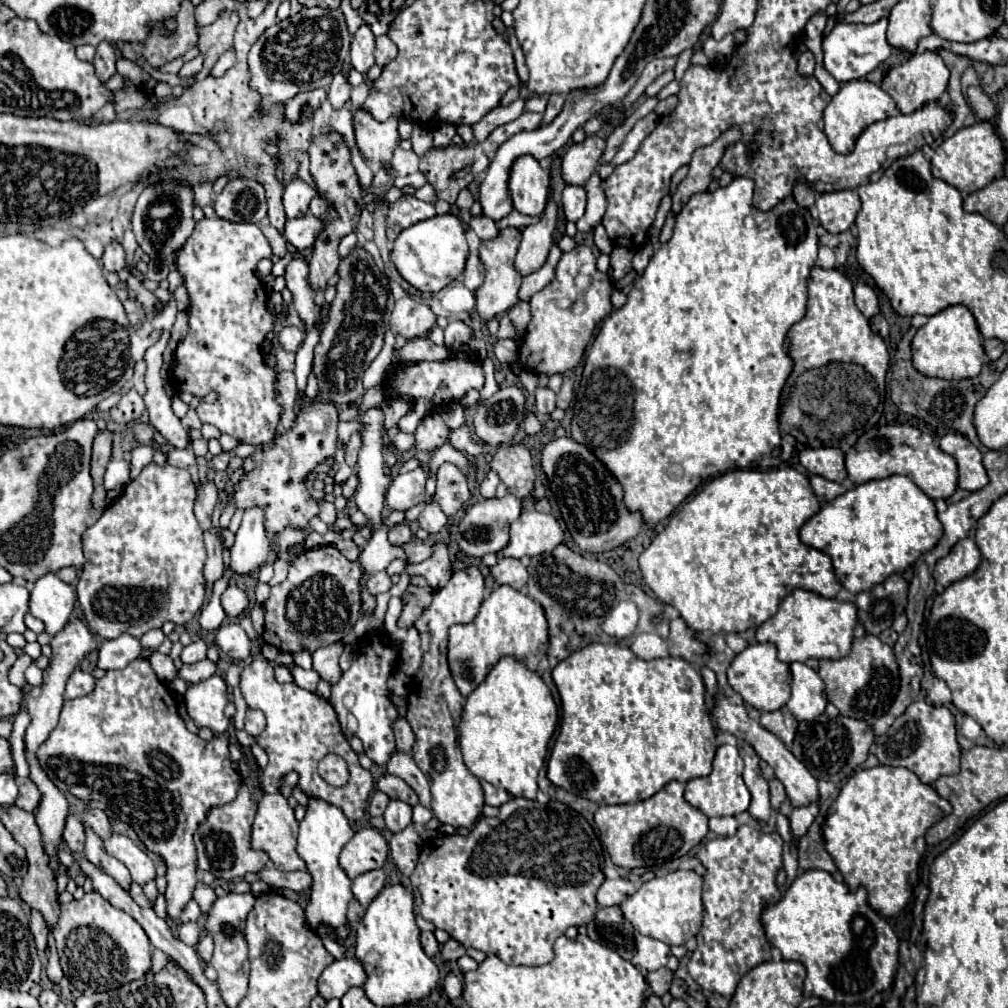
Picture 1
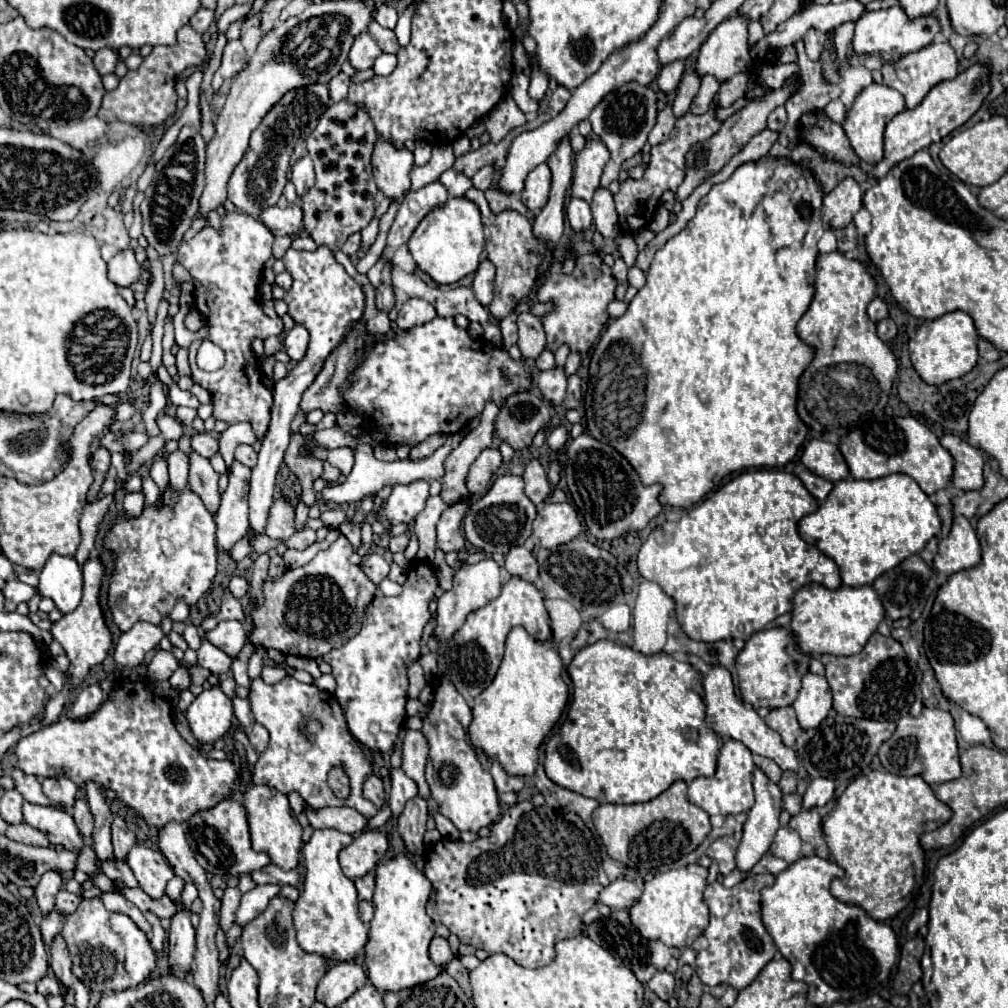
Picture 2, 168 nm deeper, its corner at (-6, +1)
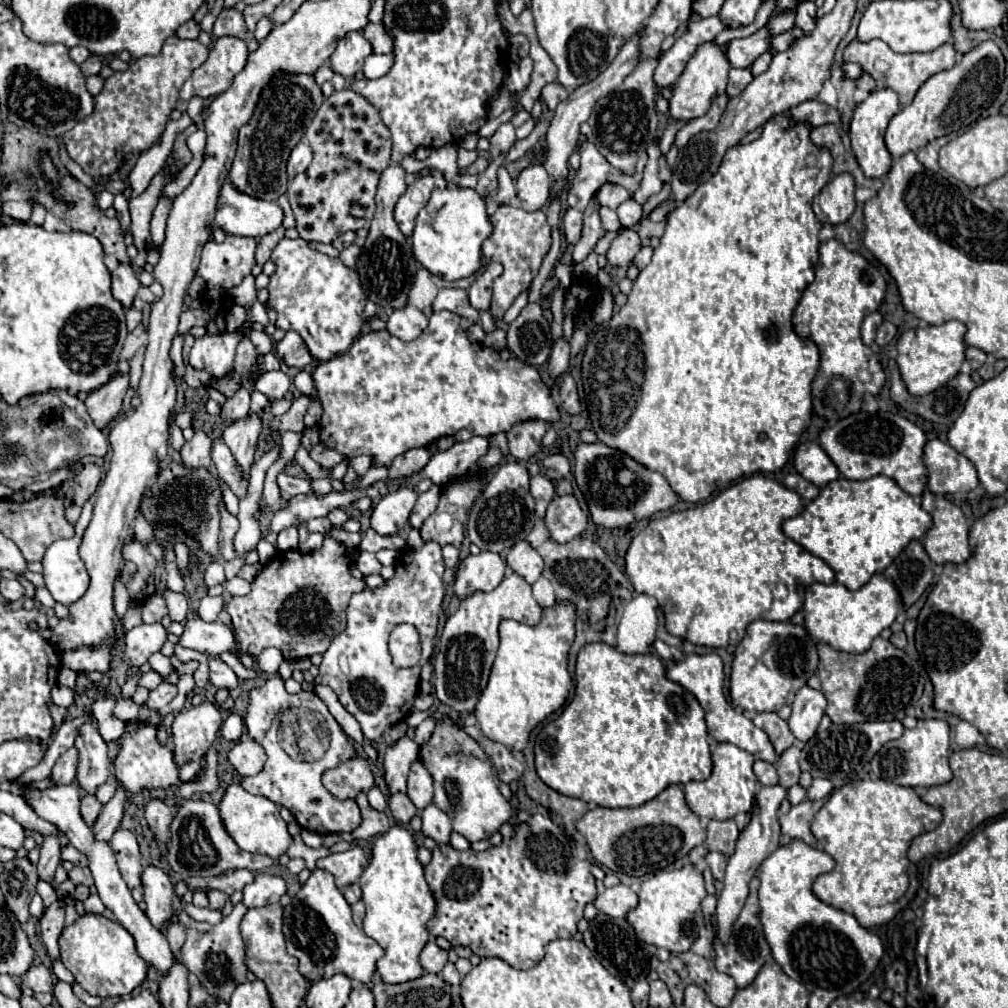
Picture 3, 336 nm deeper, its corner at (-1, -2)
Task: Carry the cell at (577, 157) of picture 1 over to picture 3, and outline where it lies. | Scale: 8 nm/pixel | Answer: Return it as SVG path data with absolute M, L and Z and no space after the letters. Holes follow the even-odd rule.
M583 141L579 145L579 155L581 155L581 169L577 171L573 183L569 185L569 195L567 203L569 207L577 211L585 211L589 201L595 197L599 187L603 183L617 183L629 189L631 193L637 191L643 175L643 167L647 163L647 157L639 161L637 173L633 177L625 177L625 174L619 172L614 167L609 167L609 161L597 151L597 147L591 141Z

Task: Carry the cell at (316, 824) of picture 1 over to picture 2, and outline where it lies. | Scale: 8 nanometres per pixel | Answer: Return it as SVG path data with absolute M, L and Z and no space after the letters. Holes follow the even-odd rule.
M326 828L326 830L314 830L310 840L302 848L304 866L306 866L306 878L304 878L304 892L300 894L300 898L296 902L296 910L294 910L296 938L298 938L298 944L306 952L318 952L328 960L352 960L364 948L364 944L368 940L368 926L358 918L356 886L354 886L354 882L350 878L344 876L344 872L342 872L342 868L338 864L338 852L342 848L346 848L352 840L354 838L350 834L344 834L344 832L334 830L334 828Z

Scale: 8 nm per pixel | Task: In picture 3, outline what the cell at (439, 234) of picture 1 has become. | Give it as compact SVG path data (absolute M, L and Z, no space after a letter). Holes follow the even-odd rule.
M445 187L433 191L429 203L419 211L413 229L413 255L433 275L455 281L469 277L481 267L481 245L491 235L493 225L485 211L485 199L467 187Z

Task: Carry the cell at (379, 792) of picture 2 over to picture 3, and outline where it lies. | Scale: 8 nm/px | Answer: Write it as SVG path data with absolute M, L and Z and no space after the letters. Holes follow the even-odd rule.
M355 755L349 761L323 773L323 785L337 799L355 799L359 791L369 791L375 785L367 759Z

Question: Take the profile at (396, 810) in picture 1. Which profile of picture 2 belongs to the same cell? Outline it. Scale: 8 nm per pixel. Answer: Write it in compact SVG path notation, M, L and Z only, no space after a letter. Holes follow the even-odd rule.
M392 770L392 790L390 790L390 810L392 818L398 818L410 798L418 796L418 786L402 770Z

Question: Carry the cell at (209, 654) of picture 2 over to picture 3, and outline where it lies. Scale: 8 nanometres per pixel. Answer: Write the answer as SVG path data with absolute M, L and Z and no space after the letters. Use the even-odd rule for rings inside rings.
M209 659L209 667L211 667L211 683L217 687L217 689L227 689L227 691L233 691L235 687L239 687L239 677L233 673L231 667L227 667L223 661L219 659Z

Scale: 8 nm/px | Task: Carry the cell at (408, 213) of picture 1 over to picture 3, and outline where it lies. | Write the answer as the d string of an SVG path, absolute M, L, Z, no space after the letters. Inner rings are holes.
M433 175L415 179L415 181L407 187L407 191L401 195L401 199L397 201L395 221L397 221L399 229L401 229L405 235L411 235L413 225L415 225L415 217L417 217L417 213L427 205L429 195L431 195L431 191L433 191L435 187L447 187L447 181L445 181L443 177L433 177Z

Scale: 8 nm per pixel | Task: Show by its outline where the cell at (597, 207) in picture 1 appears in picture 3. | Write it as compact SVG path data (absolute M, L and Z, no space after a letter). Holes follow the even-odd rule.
M601 207L601 223L603 223L605 231L617 231L621 227L617 213L609 207Z

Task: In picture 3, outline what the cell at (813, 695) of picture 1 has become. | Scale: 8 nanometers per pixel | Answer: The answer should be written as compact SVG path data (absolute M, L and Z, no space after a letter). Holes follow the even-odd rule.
M801 687L801 691L797 691L795 701L791 703L791 719L789 719L789 729L793 731L793 735L799 741L809 741L819 727L821 717L825 715L825 695L821 691L815 691L811 687Z

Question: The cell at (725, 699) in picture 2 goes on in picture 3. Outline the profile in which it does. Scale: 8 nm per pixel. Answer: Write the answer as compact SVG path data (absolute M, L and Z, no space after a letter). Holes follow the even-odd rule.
M715 653L709 655L685 655L683 659L673 659L671 663L667 663L667 679L679 683L681 687L685 687L689 693L693 693L697 697L697 701L701 703L703 711L705 711L705 721L707 721L707 733L711 737L715 737L717 741L727 741L733 743L745 751L749 751L751 755L775 763L777 753L773 751L773 745L769 741L769 737L765 735L765 731L757 729L753 725L751 719L747 719L743 713L737 713L725 693L723 693L723 663L721 657Z

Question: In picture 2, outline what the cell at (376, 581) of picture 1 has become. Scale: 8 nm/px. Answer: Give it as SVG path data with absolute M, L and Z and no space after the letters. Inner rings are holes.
M368 554L366 556L366 560L364 560L364 574L374 582L374 584L380 584L386 576L388 576L388 572L390 572L390 566L388 566L388 562L380 556L380 554Z

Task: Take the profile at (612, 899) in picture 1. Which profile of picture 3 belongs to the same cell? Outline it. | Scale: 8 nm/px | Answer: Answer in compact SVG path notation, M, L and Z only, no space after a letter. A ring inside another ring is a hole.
M615 885L595 899L595 907L609 917L625 917L633 907L637 907L637 895L625 885Z

